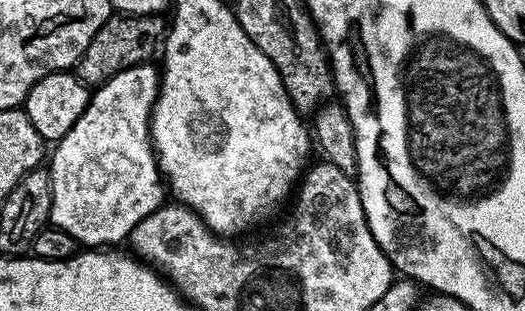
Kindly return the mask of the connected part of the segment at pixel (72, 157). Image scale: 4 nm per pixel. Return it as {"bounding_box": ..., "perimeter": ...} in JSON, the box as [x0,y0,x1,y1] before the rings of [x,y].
{"bounding_box":[48,63,164,246],"perimeter":[[[153,63],[137,64],[108,78],[93,89],[88,106],[76,126],[53,145],[48,160],[52,206],[49,223],[60,230],[68,230],[82,246],[118,246],[127,239],[130,231],[148,214],[164,203],[164,180],[160,175],[154,145],[150,138],[150,113],[158,97],[160,72]]]}

